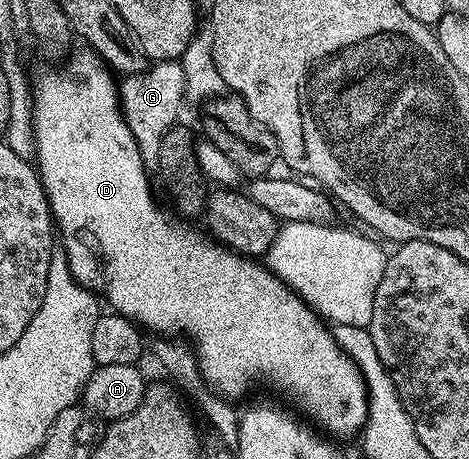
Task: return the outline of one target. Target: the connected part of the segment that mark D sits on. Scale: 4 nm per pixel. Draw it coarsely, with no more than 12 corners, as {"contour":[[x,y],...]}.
{"contour":[[101,55],[36,79],[80,285],[335,440],[370,396],[269,266],[158,208]]}

